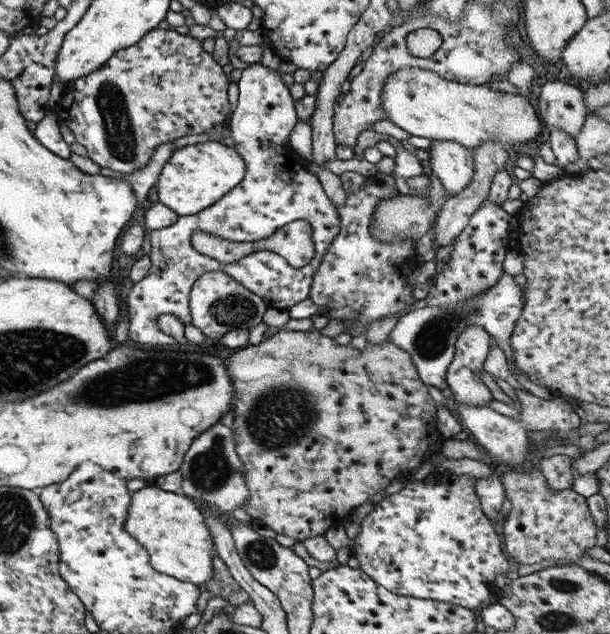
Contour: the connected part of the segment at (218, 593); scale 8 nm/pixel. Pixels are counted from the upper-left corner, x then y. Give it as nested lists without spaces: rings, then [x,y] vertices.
[[[213,554],[213,576],[209,582],[197,586],[201,591],[208,590],[213,598],[223,598],[233,609],[239,604],[250,602],[250,596],[231,577],[227,566],[219,556]]]

